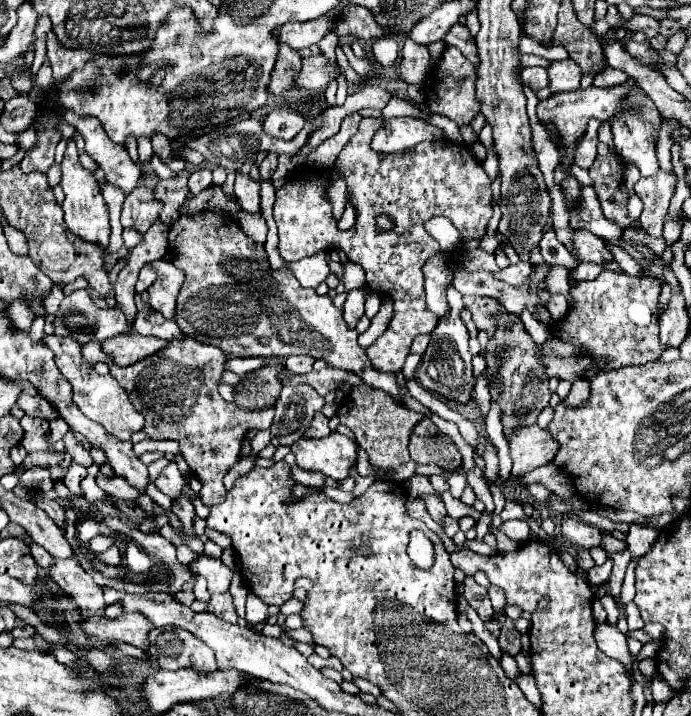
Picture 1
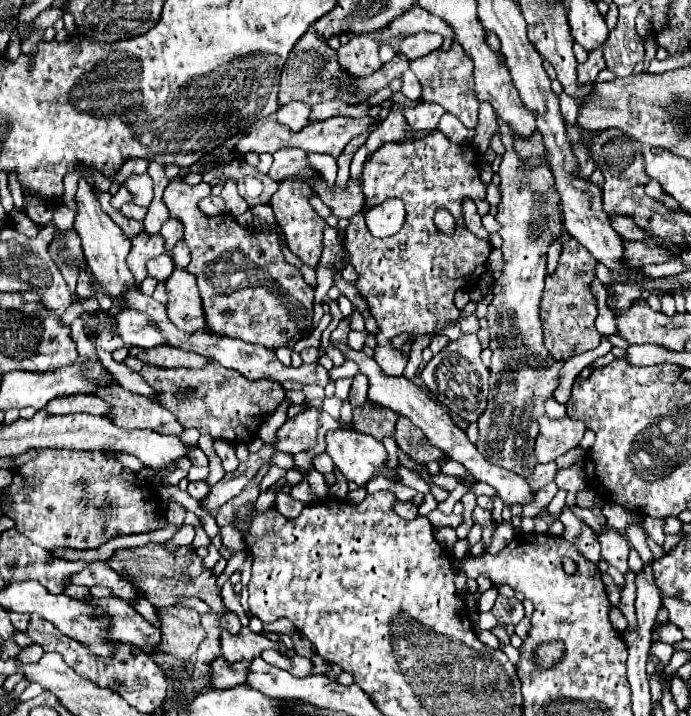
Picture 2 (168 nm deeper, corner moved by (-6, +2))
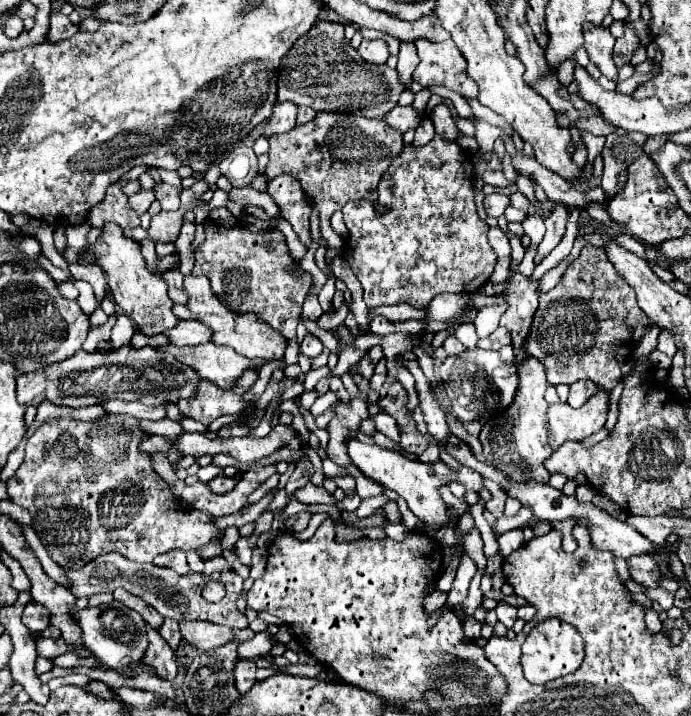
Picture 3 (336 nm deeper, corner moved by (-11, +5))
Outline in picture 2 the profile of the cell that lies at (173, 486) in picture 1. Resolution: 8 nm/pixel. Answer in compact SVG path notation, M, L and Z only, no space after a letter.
M190 482L188 484L188 494L196 500L204 500L210 494L210 486L206 482Z

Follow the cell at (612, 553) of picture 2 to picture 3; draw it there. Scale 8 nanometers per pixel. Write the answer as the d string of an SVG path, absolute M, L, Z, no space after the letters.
M633 555L627 559L631 579L649 587L655 587L659 581L659 563L651 555Z

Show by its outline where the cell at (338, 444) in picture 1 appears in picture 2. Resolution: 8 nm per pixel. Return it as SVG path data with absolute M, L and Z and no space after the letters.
M334 430L326 434L326 442L326 454L342 470L346 480L358 486L364 486L376 474L398 480L396 468L386 468L388 452L376 438L354 430Z

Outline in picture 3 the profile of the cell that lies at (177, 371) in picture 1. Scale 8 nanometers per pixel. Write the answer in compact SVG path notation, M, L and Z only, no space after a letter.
M245 371L231 389L217 387L215 383L203 379L199 381L197 391L187 399L187 403L177 403L179 411L185 417L201 421L203 425L209 425L223 415L241 415L247 409L243 395L253 387L255 381L257 371Z

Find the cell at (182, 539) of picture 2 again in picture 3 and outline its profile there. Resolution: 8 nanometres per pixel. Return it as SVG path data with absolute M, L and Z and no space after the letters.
M173 549L173 551L167 551L163 555L157 555L153 559L153 563L157 563L157 565L169 565L171 569L175 569L179 573L187 573L189 571L189 563L187 563L185 551L181 551L181 549Z

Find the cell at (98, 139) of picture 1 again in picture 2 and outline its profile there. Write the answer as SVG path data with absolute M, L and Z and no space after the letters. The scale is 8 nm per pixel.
M142 174L142 176L130 176L128 182L124 182L124 186L132 192L132 202L138 204L138 206L144 206L148 208L152 198L154 198L154 182L148 174Z

